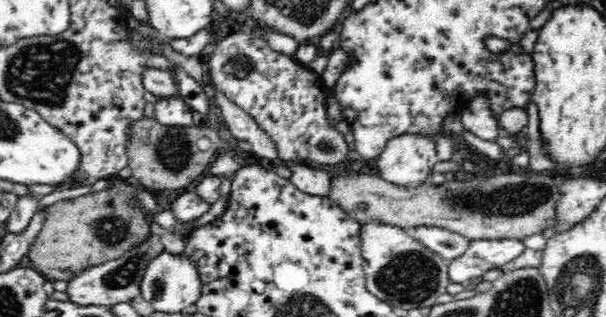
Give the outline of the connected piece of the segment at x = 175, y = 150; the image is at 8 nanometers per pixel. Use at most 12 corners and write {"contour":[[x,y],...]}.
{"contour":[[129,124],[126,152],[136,184],[192,189],[218,148],[216,130]]}

